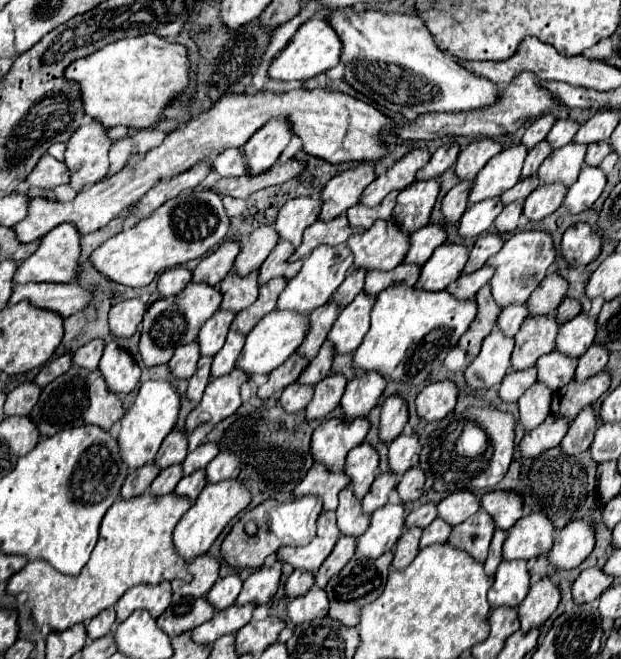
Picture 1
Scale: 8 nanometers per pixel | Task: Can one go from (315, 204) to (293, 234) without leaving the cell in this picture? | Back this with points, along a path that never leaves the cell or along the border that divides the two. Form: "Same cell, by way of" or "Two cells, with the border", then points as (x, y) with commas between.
Same cell, by way of (291, 222)

